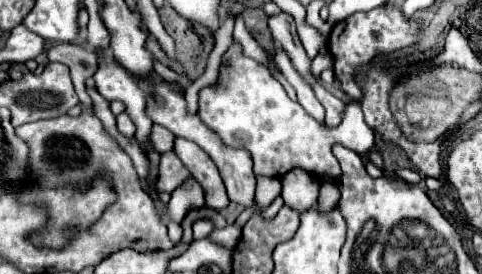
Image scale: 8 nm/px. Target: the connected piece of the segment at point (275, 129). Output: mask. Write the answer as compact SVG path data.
M235 42L231 44L231 48L225 52L225 56L229 58L231 66L227 70L223 70L223 78L225 78L225 88L223 90L211 90L211 88L203 88L199 92L199 118L213 130L217 132L217 136L221 138L223 144L231 146L231 148L245 148L251 152L253 156L253 170L255 174L263 174L263 176L271 176L271 178L283 178L289 170L293 168L301 168L317 178L321 176L331 176L333 180L341 178L341 166L337 162L337 158L333 156L333 146L335 144L343 144L345 148L351 148L357 154L365 154L373 142L375 142L375 132L365 124L363 114L361 114L361 106L359 102L351 102L345 110L343 122L337 128L329 128L321 122L317 122L315 118L311 118L299 102L291 100L289 94L285 92L283 84L279 80L275 80L271 76L271 72L257 64L255 60L249 60L241 54L233 56L233 48L239 48Z

